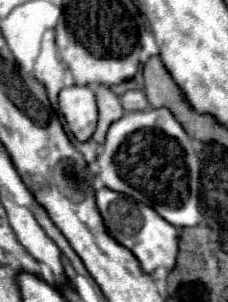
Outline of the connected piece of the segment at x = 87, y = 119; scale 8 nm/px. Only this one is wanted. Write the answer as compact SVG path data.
M82 85L66 87L58 95L58 107L66 119L70 133L78 141L88 141L92 137L92 133L96 129L96 121L98 121L94 91L90 87L82 87Z

